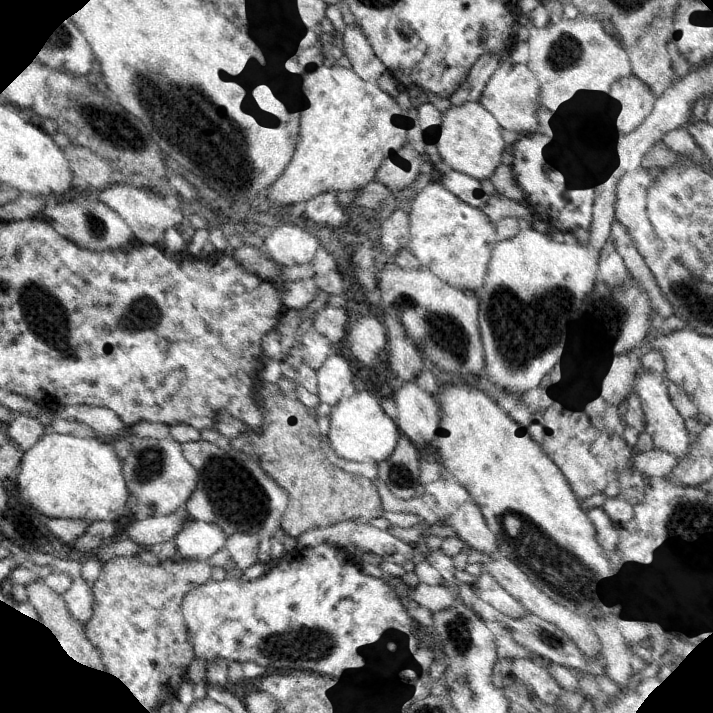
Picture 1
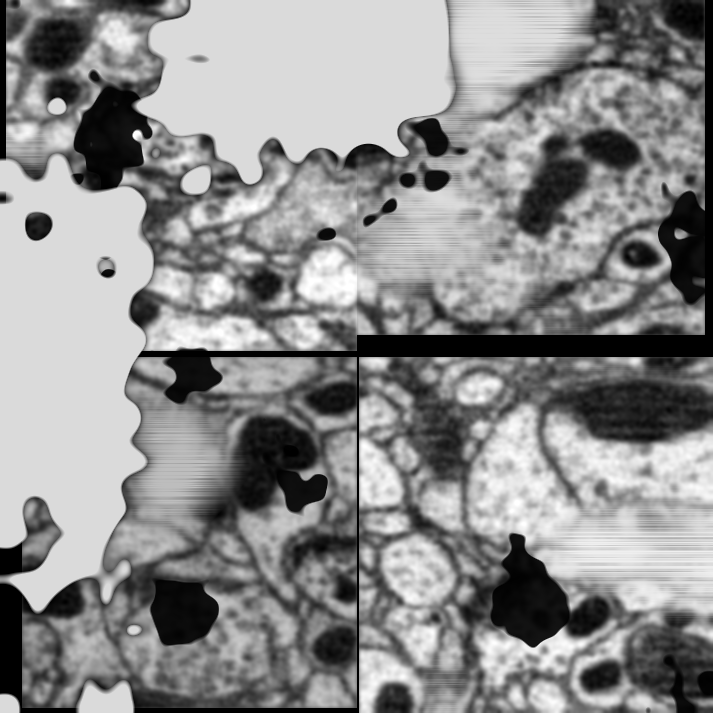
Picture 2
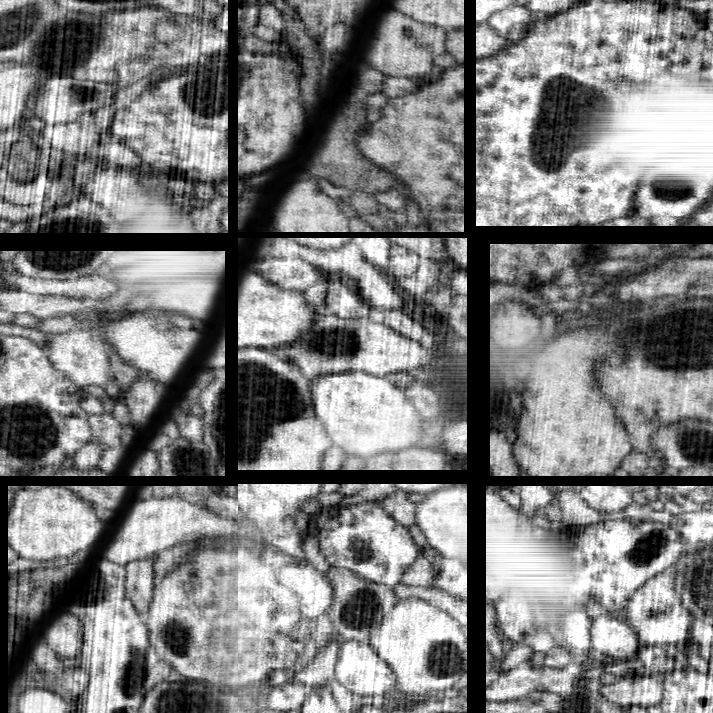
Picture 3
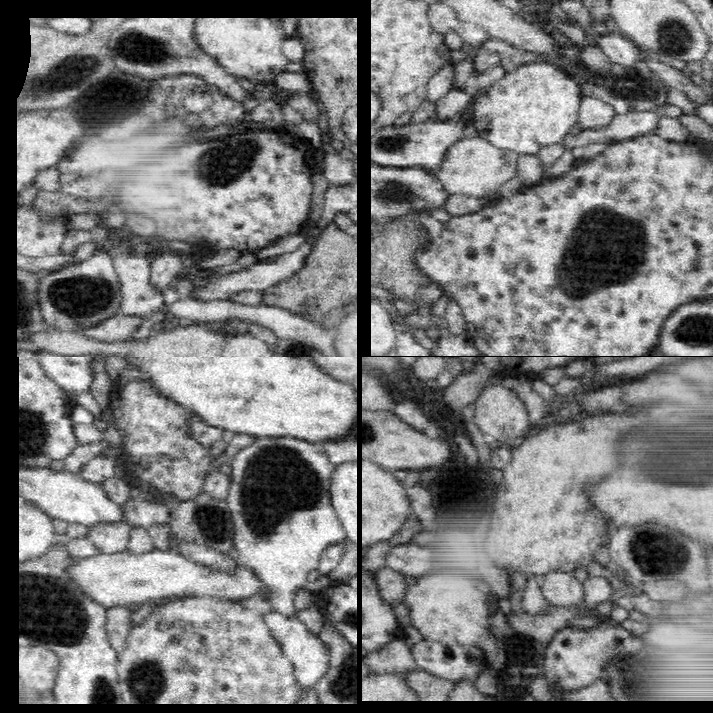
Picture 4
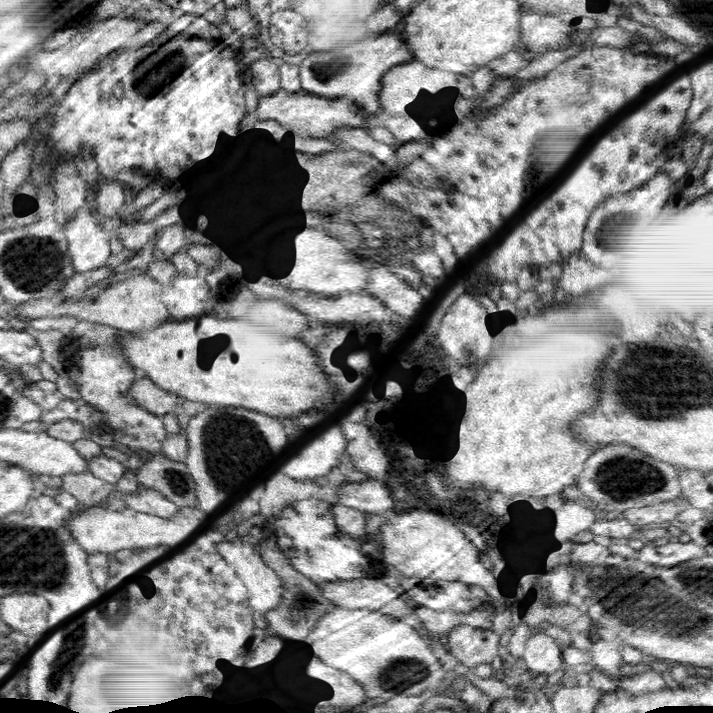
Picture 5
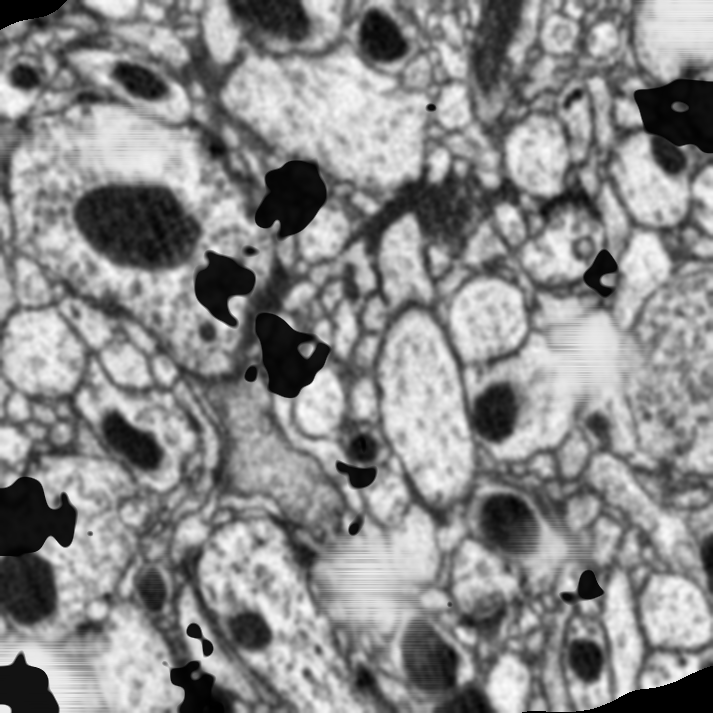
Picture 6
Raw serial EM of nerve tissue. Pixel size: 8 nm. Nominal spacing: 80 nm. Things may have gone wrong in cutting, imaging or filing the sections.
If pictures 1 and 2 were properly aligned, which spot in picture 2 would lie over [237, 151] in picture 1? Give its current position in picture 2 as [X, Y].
[582, 420]

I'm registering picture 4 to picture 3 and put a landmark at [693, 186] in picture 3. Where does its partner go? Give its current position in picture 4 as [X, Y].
[711, 331]

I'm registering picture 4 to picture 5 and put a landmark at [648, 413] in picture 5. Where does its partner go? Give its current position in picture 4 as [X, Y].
[685, 480]

